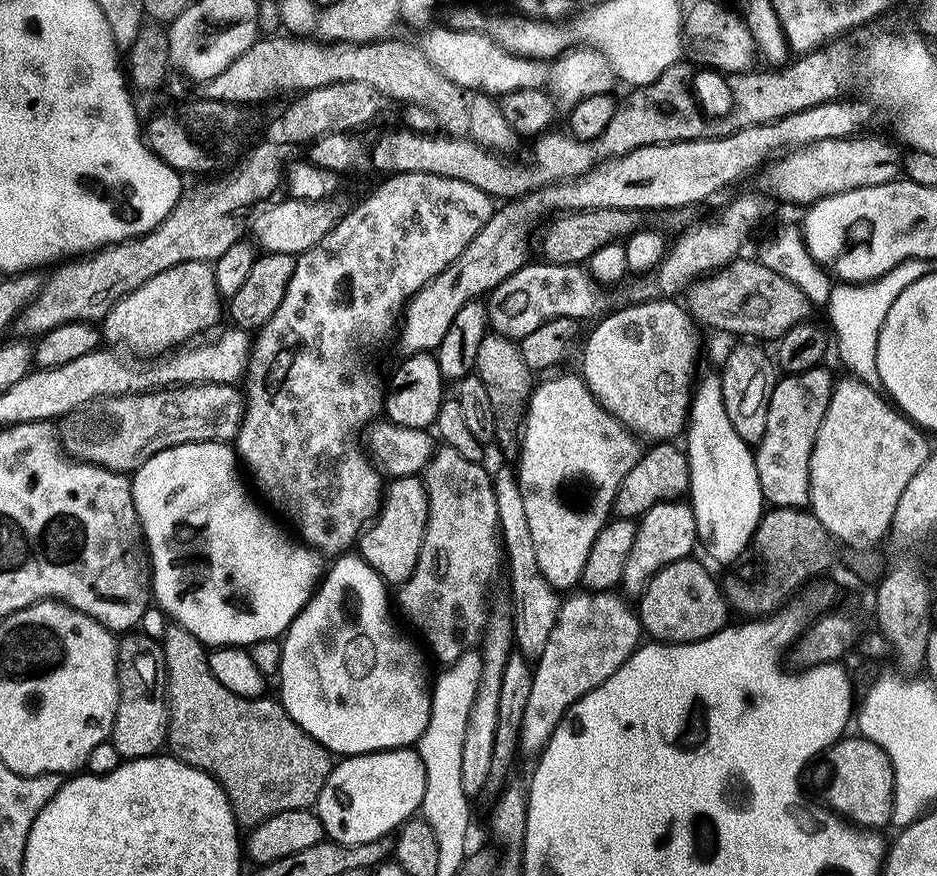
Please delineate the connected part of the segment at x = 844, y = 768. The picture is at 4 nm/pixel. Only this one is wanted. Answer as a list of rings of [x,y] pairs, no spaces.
[[[859,734],[845,735],[827,749],[832,777],[828,780],[827,807],[837,816],[864,830],[880,830],[892,819],[894,798],[894,770],[890,758],[868,737]]]

